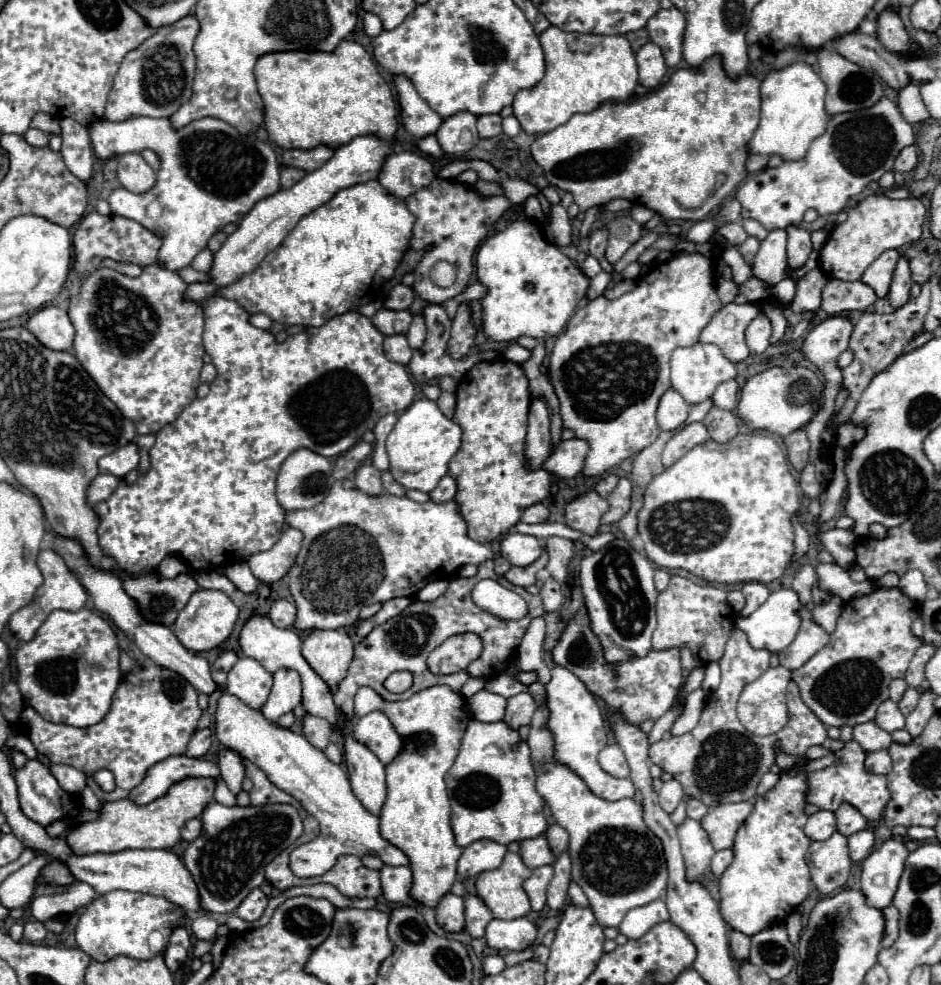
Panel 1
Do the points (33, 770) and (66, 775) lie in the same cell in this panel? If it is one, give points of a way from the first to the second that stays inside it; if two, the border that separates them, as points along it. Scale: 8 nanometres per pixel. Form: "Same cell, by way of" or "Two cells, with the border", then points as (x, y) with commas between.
Two cells, with the border (50, 766), (50, 773), (53, 773), (58, 785), (66, 793), (73, 793), (75, 796), (80, 795)

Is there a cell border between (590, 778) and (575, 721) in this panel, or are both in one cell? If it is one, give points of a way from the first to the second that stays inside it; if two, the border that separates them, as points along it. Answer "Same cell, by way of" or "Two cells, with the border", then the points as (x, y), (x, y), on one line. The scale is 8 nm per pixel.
Same cell, by way of (576, 750)

